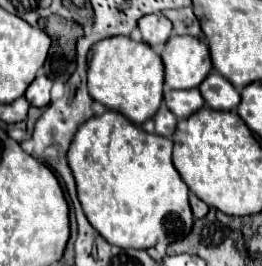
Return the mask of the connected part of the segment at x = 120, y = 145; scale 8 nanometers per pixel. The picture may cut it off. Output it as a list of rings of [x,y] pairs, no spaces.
[[[106,111],[104,115],[88,119],[74,135],[68,163],[76,179],[78,199],[92,227],[112,245],[122,249],[148,249],[158,241],[178,241],[190,233],[194,215],[188,203],[188,185],[172,165],[172,139],[162,135],[150,135],[138,125],[128,121],[118,111]]]

